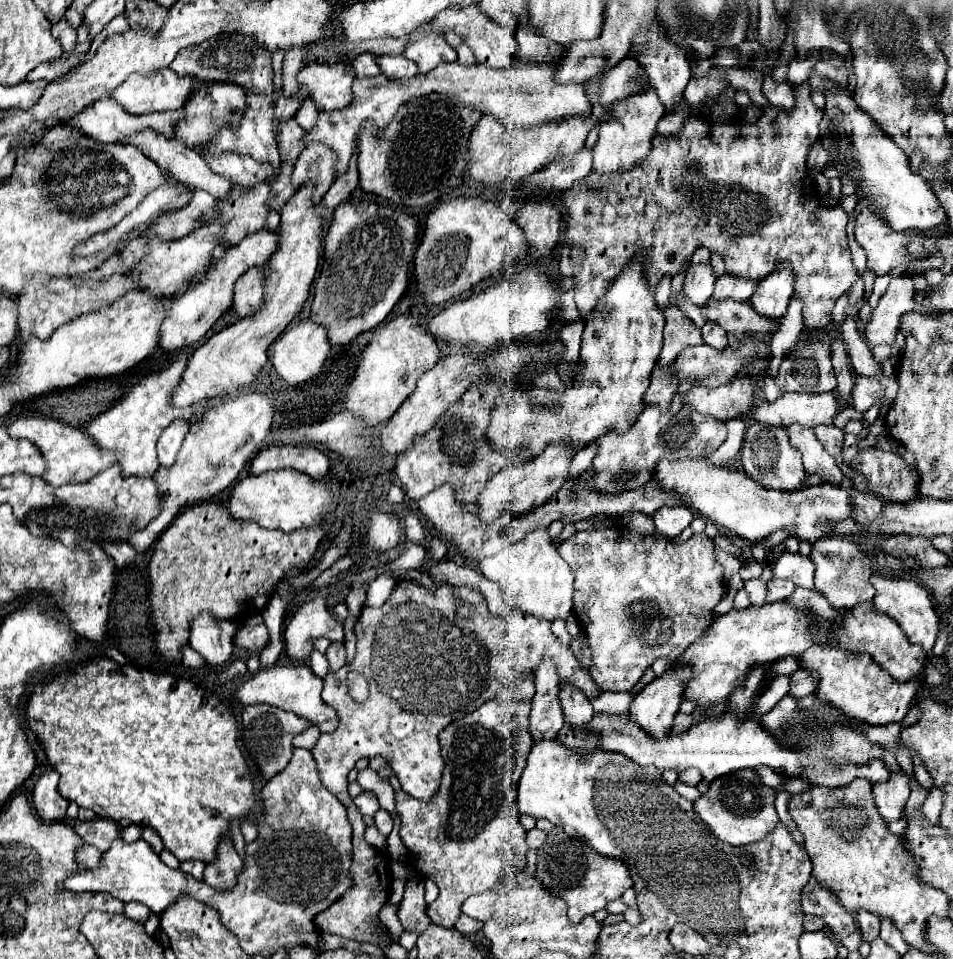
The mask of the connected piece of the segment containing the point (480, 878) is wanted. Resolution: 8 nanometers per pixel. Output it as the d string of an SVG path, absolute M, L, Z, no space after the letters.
M500 698L484 702L478 710L466 714L460 720L454 720L440 732L440 746L444 758L444 774L438 792L430 802L420 802L404 792L394 792L396 812L402 820L402 842L408 848L410 866L430 878L440 888L438 898L428 906L428 916L434 924L454 928L460 908L464 900L472 894L480 894L490 890L506 868L524 868L526 866L526 830L518 822L516 796L518 796L518 780L526 766L526 756L534 744L528 718L530 718L530 702L506 702Z

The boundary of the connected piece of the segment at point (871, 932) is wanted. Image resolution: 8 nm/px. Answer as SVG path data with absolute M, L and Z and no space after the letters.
M858 910L856 912L856 922L858 922L858 926L860 926L862 936L864 936L866 942L874 940L878 936L878 932L880 932L880 918L876 914L866 912L866 910Z

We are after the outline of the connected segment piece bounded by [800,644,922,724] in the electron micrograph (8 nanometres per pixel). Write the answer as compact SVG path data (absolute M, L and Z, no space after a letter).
M814 644L800 656L800 666L816 676L816 696L838 708L848 718L866 722L866 724L892 724L902 722L906 716L916 690L922 688L920 682L902 682L898 684L884 668L880 668L870 654L854 654L838 646L820 646Z

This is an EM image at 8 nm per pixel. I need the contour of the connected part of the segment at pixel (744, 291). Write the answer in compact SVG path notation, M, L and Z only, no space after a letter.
M722 274L716 280L716 288L714 288L714 298L716 300L724 300L724 298L732 298L732 300L750 300L754 288L758 282L754 280L744 280L740 276L734 274Z

